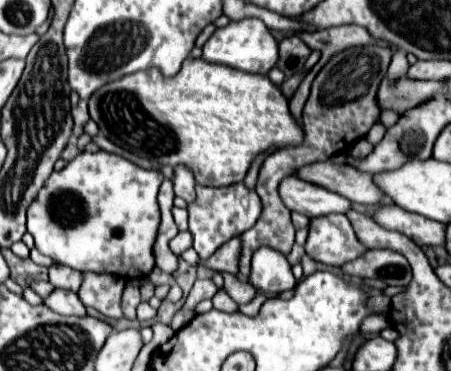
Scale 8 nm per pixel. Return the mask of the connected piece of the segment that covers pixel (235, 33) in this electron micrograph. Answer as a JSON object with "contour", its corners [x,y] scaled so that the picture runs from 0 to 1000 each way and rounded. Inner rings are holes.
{"contour":[[[537,51],[532,62],[506,62],[492,78],[479,78],[475,94],[457,111],[452,121],[452,148],[448,159],[466,170],[488,170],[506,175],[545,197],[576,197],[590,202],[616,164],[616,111],[608,94],[576,62],[576,51]]]}

